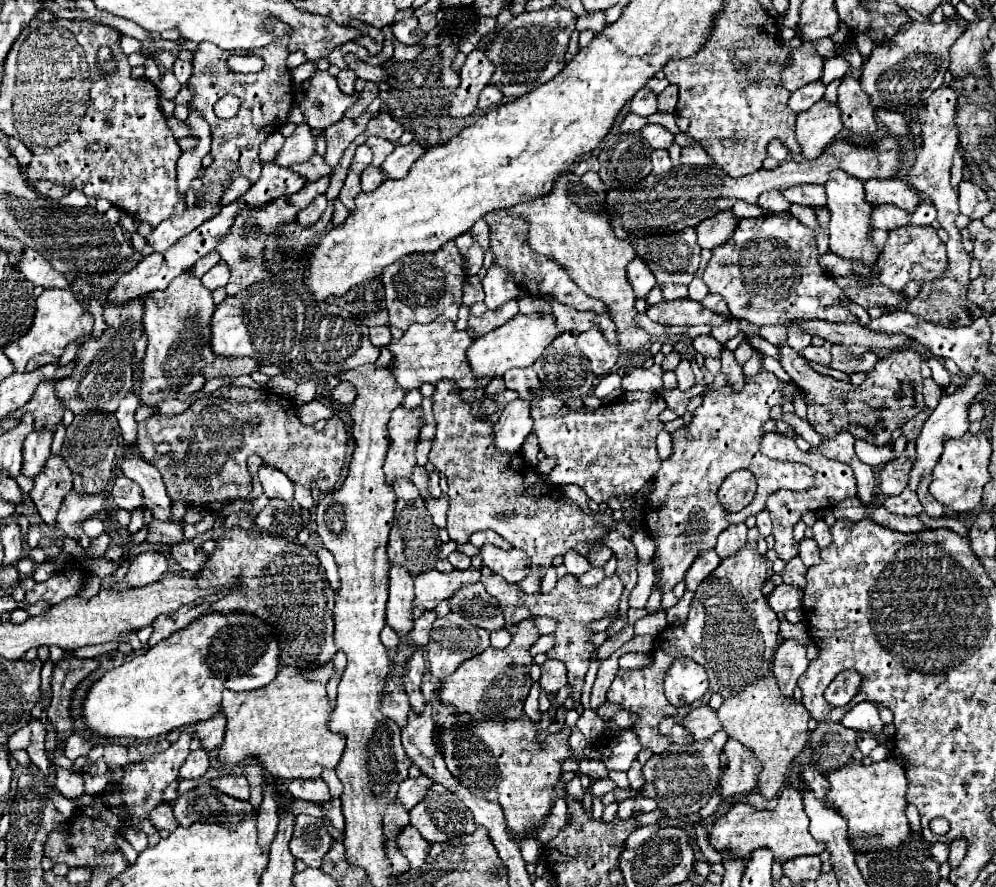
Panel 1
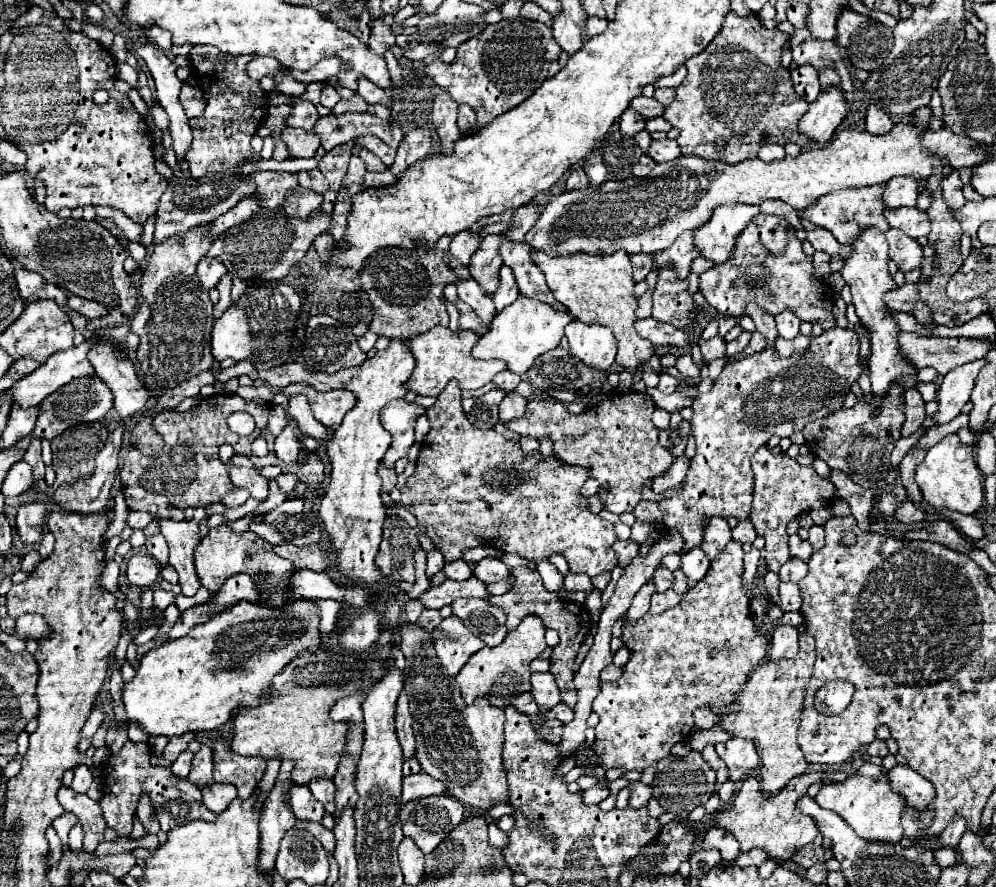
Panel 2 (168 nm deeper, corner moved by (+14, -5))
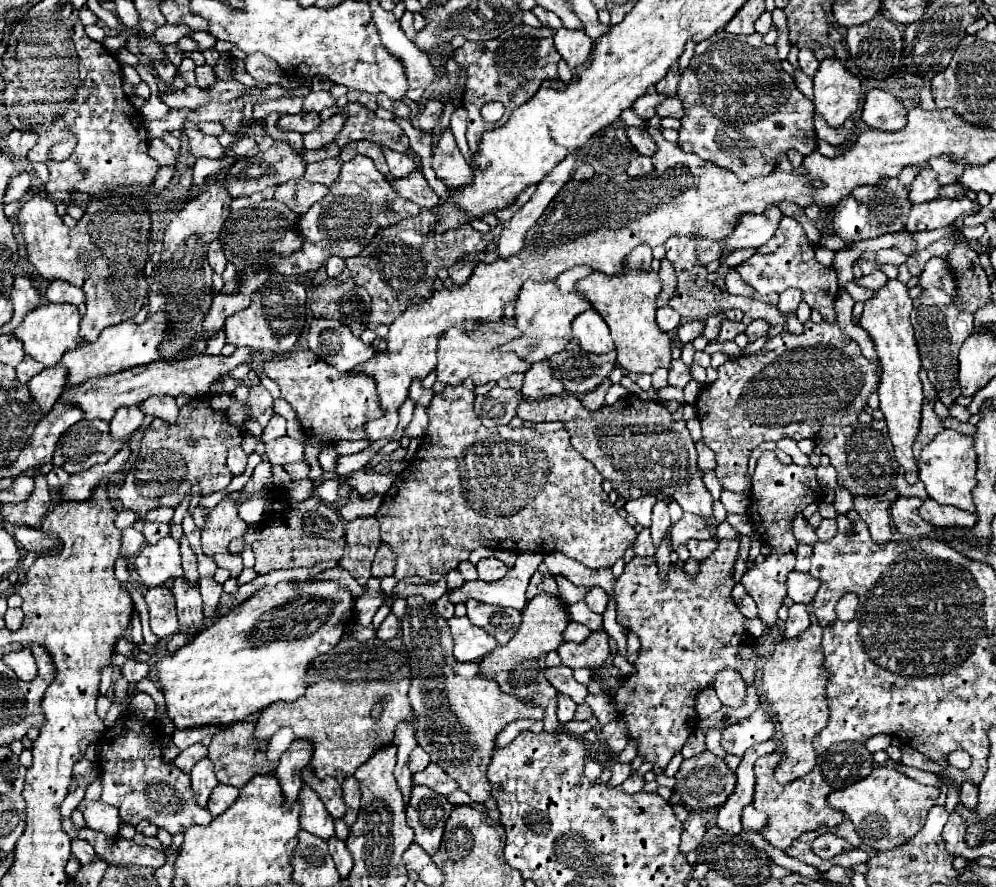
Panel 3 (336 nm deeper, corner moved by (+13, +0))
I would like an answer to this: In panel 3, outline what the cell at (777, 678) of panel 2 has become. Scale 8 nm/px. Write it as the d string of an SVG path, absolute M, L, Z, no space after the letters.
M811 624L795 642L779 642L763 666L761 676L761 696L765 704L771 706L771 712L779 724L779 750L783 754L779 766L775 768L775 778L779 784L793 782L799 776L805 776L815 766L813 738L827 724L827 702L825 686L827 676L823 668L823 648L821 648L821 626Z

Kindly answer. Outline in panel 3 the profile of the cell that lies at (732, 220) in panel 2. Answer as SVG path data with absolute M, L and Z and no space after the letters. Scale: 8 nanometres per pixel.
M769 206L763 214L743 214L739 216L731 234L723 238L727 250L735 252L741 248L759 248L775 234L775 226L779 224L781 210L777 206Z

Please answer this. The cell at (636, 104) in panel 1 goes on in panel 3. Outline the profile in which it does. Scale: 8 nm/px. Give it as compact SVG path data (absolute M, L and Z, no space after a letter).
M669 96L669 98L665 98L661 104L657 104L655 110L657 110L657 114L659 114L661 118L665 118L665 116L681 118L681 116L683 116L683 104L679 102L677 96Z

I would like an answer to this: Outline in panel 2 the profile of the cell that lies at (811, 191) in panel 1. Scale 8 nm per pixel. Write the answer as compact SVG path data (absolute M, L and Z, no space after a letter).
M874 185L874 187L862 187L862 189L842 189L842 191L832 191L830 195L824 195L818 199L814 207L808 207L800 213L800 217L810 219L814 225L828 229L838 243L850 245L866 227L878 227L884 233L890 229L886 223L882 211L886 205L882 205L882 191L884 185Z

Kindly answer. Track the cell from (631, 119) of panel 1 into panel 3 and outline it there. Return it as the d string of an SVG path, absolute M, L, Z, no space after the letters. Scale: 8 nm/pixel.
M645 94L643 98L639 98L631 108L633 108L633 112L639 116L639 118L643 118L643 120L649 120L649 118L653 118L655 116L655 106L661 102L661 98L665 98L663 94Z

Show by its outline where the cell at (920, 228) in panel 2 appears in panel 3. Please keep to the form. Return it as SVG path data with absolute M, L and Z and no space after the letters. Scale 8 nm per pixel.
M937 198L931 202L913 204L905 228L915 232L915 230L935 230L935 228L951 226L959 216L975 214L975 208L977 202L969 198L959 198L959 200Z

